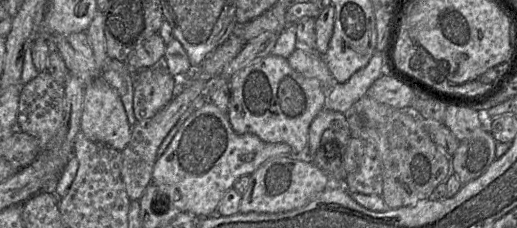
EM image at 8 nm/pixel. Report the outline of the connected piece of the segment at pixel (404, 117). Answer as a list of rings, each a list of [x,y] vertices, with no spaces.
[[[367,96],[355,102],[344,116],[351,137],[374,142],[382,164],[382,194],[387,208],[400,208],[428,199],[451,171],[451,157],[436,145],[423,127],[422,118],[409,108],[394,108]]]

